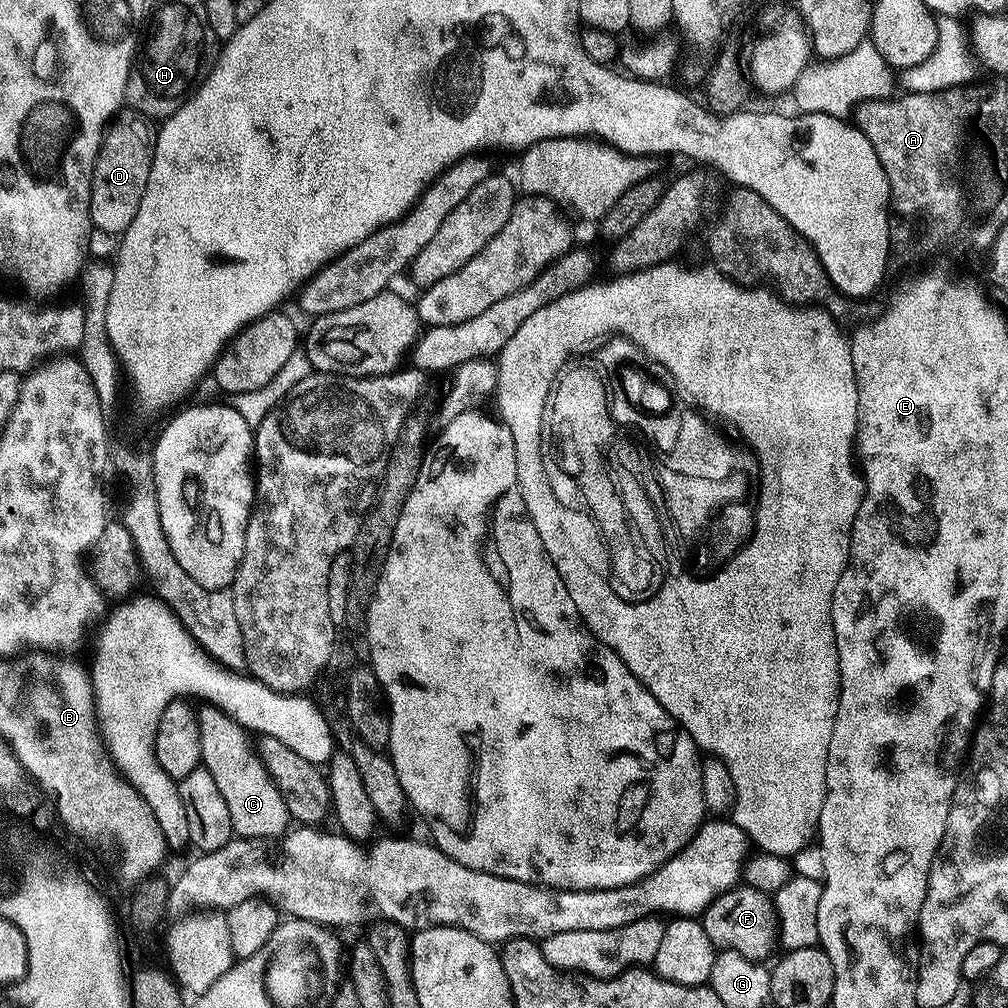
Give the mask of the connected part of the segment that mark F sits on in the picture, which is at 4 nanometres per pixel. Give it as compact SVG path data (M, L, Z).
M747 886L729 888L702 913L702 923L706 938L717 948L725 952L737 952L742 958L761 962L778 948L778 923L773 897Z

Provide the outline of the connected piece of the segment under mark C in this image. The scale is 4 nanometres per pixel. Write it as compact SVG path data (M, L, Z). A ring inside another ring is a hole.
M219 706L200 708L200 745L202 766L210 770L222 798L226 798L226 810L230 810L232 831L237 837L283 837L290 828L290 817L284 796L276 788L263 763L249 744L249 733L224 713Z

